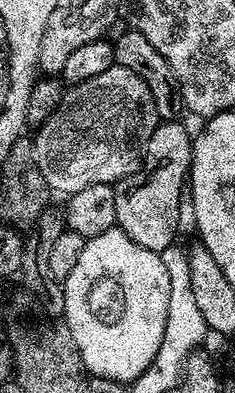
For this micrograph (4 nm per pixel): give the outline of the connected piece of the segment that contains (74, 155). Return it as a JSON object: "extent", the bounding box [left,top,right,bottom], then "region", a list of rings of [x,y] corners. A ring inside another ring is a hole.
{"extent":[31,65,160,195],"region":[[[112,65],[102,71],[102,75],[86,79],[86,83],[65,88],[56,110],[35,130],[36,137],[31,138],[31,143],[38,171],[42,171],[49,190],[56,192],[57,189],[63,195],[82,191],[82,187],[90,187],[90,183],[115,186],[116,182],[141,168],[144,148],[148,140],[153,140],[160,122],[159,115],[154,111],[154,95],[150,95],[150,87],[146,87],[146,83],[138,79],[134,71],[121,65]]]}

